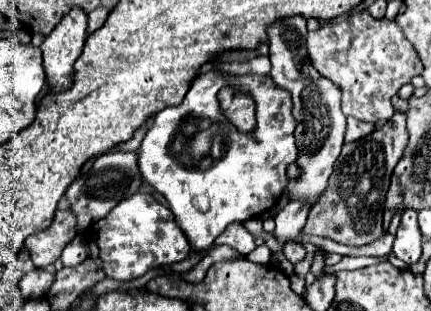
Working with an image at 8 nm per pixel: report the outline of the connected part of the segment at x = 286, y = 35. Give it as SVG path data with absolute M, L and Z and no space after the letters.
M291 17L273 23L269 27L269 49L271 49L271 77L273 81L293 95L293 115L297 117L297 147L301 149L297 165L303 169L299 181L289 181L289 199L297 193L309 193L313 203L317 195L323 193L329 175L333 173L333 163L341 153L345 135L345 115L341 113L341 89L333 81L321 77L321 73L311 65L307 55L307 21L303 17Z

